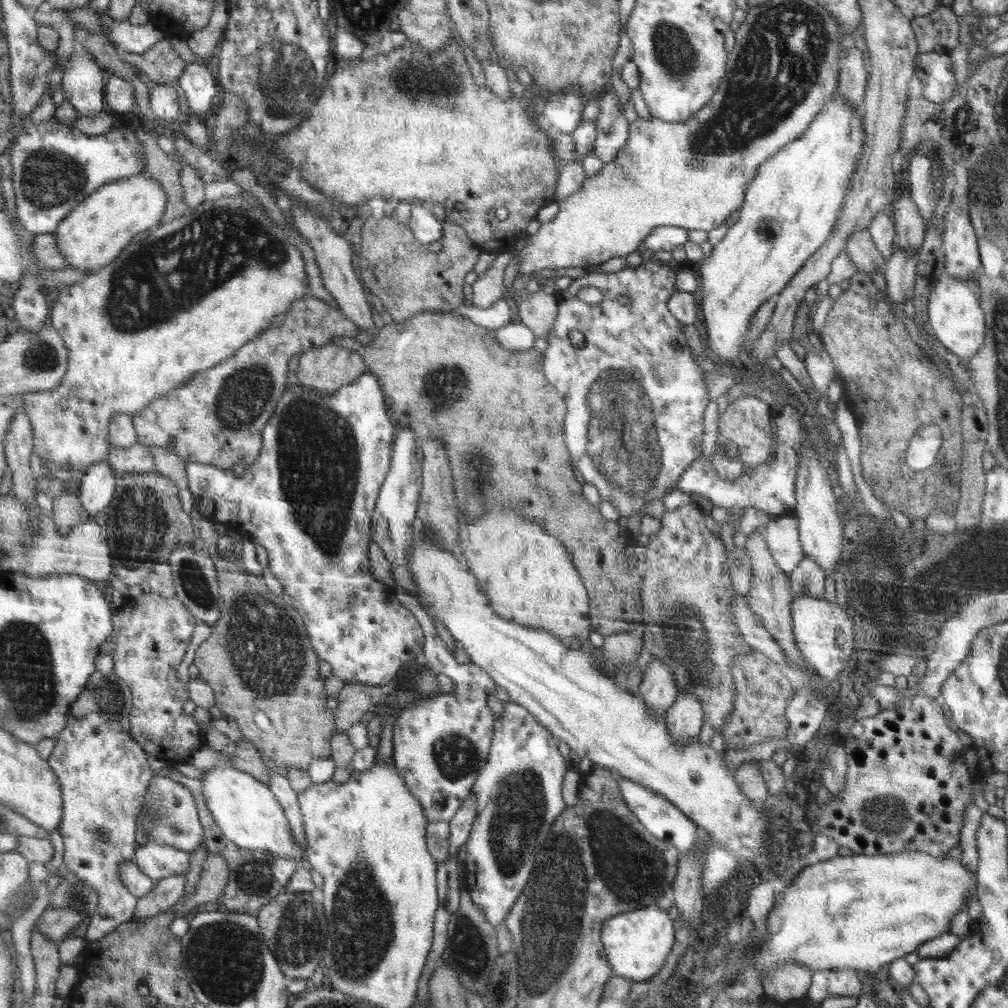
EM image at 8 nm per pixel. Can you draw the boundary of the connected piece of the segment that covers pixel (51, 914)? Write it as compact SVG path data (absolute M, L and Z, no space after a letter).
M73 908L48 909L35 922L35 930L39 930L48 940L58 943L67 934L77 928L84 920L85 912Z

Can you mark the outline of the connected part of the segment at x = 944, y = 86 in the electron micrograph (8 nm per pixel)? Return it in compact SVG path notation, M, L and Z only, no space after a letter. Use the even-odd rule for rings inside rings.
M937 52L921 54L917 58L915 73L922 84L922 97L938 104L953 97L957 86L949 55Z

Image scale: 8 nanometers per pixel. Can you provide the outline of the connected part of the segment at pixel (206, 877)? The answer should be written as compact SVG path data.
M208 852L205 858L202 873L197 885L191 893L180 899L172 909L179 917L185 917L191 908L215 902L222 894L228 882L227 859L221 854Z

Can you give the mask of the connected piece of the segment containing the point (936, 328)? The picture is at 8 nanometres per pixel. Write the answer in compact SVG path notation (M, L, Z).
M942 273L927 304L928 324L932 326L936 338L955 355L970 359L981 348L985 339L985 316L978 296L972 287L948 273Z

